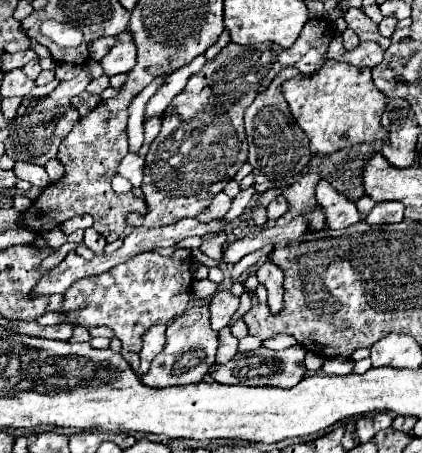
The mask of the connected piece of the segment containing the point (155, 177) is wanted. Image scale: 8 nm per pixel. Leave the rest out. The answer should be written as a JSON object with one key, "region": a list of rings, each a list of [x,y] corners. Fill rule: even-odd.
{"region":[[[322,18],[308,20],[306,26],[302,28],[298,40],[290,48],[278,48],[274,42],[262,42],[262,44],[252,44],[252,46],[240,46],[230,42],[228,46],[222,48],[222,52],[204,64],[204,68],[190,76],[184,90],[174,96],[172,104],[166,108],[162,116],[162,130],[150,144],[148,156],[146,156],[146,166],[144,166],[144,182],[142,182],[142,192],[148,204],[148,216],[144,216],[150,226],[148,228],[158,228],[158,226],[168,226],[174,224],[182,218],[196,218],[202,214],[212,200],[214,194],[218,194],[230,178],[240,170],[240,166],[248,158],[248,142],[244,136],[244,124],[242,116],[246,106],[262,92],[266,86],[272,82],[278,70],[286,66],[296,66],[304,74],[314,74],[316,70],[322,68],[324,64],[324,52],[332,40],[332,26]]]}

